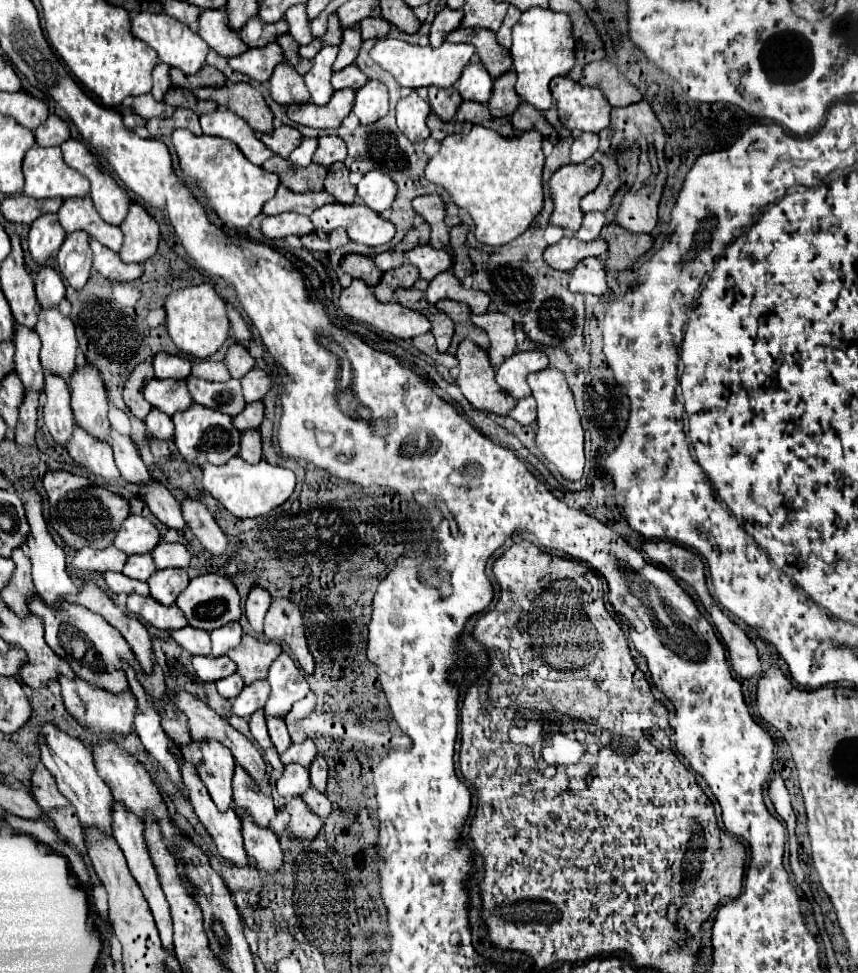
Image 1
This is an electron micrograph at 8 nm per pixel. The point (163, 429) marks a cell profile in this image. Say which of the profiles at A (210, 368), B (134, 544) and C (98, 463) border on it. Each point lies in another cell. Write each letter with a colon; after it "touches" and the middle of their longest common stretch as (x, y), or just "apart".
A: apart
B: apart
C: apart

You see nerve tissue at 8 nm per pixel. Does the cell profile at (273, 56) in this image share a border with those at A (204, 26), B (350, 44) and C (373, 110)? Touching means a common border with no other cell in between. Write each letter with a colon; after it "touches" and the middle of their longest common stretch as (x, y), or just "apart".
A: touches (238, 54)
B: apart
C: apart

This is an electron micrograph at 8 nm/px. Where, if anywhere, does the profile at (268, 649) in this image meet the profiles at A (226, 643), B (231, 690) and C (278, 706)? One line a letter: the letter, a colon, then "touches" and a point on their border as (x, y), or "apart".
A: touches (235, 646)
B: touches (241, 677)
C: touches (272, 662)

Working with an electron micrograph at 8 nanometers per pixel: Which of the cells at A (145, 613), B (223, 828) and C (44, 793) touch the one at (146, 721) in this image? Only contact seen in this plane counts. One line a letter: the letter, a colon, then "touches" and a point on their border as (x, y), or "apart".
A: apart
B: touches (183, 780)
C: apart

